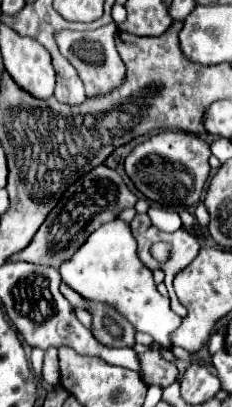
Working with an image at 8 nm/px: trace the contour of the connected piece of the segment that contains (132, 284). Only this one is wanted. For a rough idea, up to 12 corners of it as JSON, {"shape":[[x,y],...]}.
{"shape":[[129,223],[95,229],[59,265],[81,297],[161,345],[181,317],[139,261]]}

